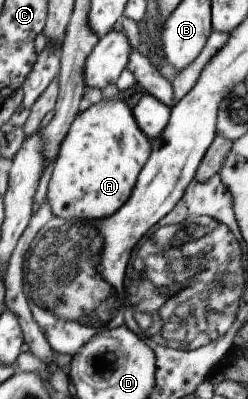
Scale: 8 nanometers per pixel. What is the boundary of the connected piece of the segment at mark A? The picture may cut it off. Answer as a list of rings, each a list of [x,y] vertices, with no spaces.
[[[119,96],[119,100],[103,98],[99,103],[80,111],[69,126],[58,151],[54,169],[50,175],[48,194],[52,215],[64,220],[105,220],[113,215],[130,198],[143,166],[149,159],[151,140],[138,126],[132,109]]]

